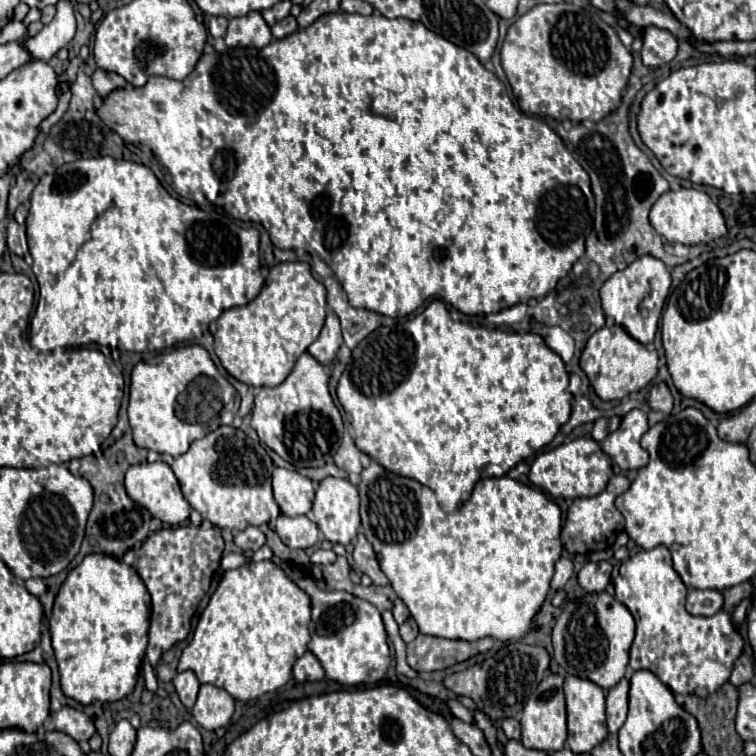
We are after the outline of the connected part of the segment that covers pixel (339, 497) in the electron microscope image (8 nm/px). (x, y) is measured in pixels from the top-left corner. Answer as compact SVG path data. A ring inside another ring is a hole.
M326 477L314 499L314 521L330 543L348 545L360 527L360 495L348 479Z

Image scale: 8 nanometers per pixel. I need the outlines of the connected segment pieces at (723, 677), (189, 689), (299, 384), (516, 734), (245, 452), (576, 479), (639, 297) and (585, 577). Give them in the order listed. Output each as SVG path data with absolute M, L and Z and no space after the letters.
M658 545L650 551L638 551L636 555L622 561L618 577L613 579L615 598L628 607L636 621L636 639L630 647L630 667L634 671L648 669L652 671L664 685L672 689L672 693L682 695L708 695L714 693L722 683L728 681L732 673L732 665L736 657L742 653L744 639L734 631L730 615L726 611L718 611L712 617L694 617L684 607L686 585L678 577L672 567L670 551L664 545Z
M184 671L184 673L178 673L178 675L174 677L174 681L172 681L172 683L174 683L176 693L178 693L180 701L184 703L184 707L192 709L192 707L194 707L194 703L196 703L198 687L200 687L200 683L198 683L196 675L194 675L192 671Z
M310 353L300 355L296 367L278 387L260 387L252 409L258 437L294 467L322 467L342 443L342 417L328 393L324 366Z
M504 719L502 721L502 735L506 739L520 739L520 723L518 719Z
M222 425L204 439L194 441L190 449L172 463L172 471L184 497L196 511L200 511L202 519L208 519L220 529L238 531L248 525L266 525L280 515L272 497L272 469L274 463L266 449L230 425Z
M580 437L560 447L540 453L530 465L530 482L542 491L548 491L552 498L578 499L592 497L606 489L612 475L612 461L590 437Z
M644 255L638 257L634 263L630 263L626 269L616 271L600 289L600 299L602 299L602 309L604 315L612 317L616 325L624 327L630 337L640 341L642 345L648 345L654 341L656 329L658 329L658 319L662 315L666 297L670 293L670 271L666 265L652 257Z
M590 561L580 569L578 585L586 593L602 593L610 583L610 575L612 575L612 565L608 561L598 561L598 563Z

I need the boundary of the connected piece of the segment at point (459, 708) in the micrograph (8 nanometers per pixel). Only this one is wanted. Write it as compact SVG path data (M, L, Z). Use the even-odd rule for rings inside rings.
M448 699L446 701L446 705L450 707L450 711L452 711L452 715L456 715L458 719L462 719L462 721L472 721L472 715L470 715L470 711L464 707L464 705L460 705L456 699Z

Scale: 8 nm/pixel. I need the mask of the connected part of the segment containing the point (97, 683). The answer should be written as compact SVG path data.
M86 555L62 583L50 619L64 695L82 705L128 697L138 681L148 645L148 627L148 591L136 569L120 559L110 559L110 555Z

